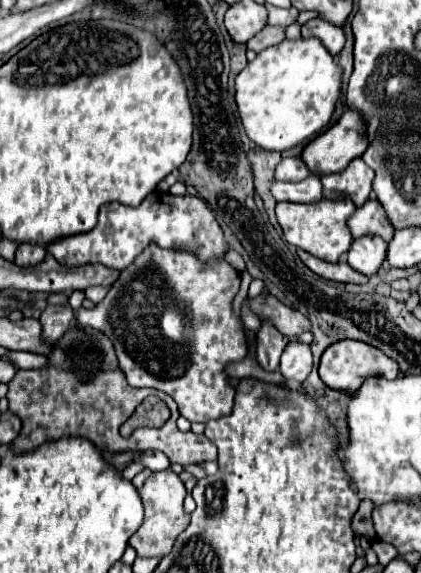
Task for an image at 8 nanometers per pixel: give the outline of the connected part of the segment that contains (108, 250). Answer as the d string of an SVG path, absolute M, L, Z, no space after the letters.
M163 191L149 193L141 205L129 207L123 203L105 203L99 211L99 221L93 231L85 235L69 235L69 239L61 239L61 243L53 243L49 253L61 263L69 267L101 263L111 269L125 269L133 263L133 259L149 247L149 243L157 243L165 249L183 249L195 251L201 261L209 261L211 257L223 257L227 251L227 241L223 231L207 207L207 203L193 195L171 195Z

